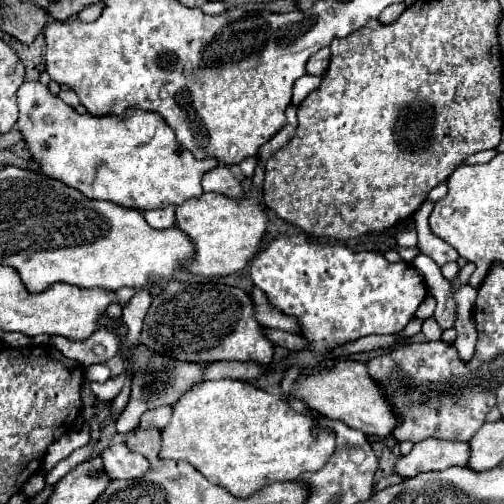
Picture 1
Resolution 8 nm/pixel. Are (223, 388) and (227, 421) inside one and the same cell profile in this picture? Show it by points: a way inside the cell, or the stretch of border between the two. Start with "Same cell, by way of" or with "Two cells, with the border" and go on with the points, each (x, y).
Same cell, by way of (225, 405)

